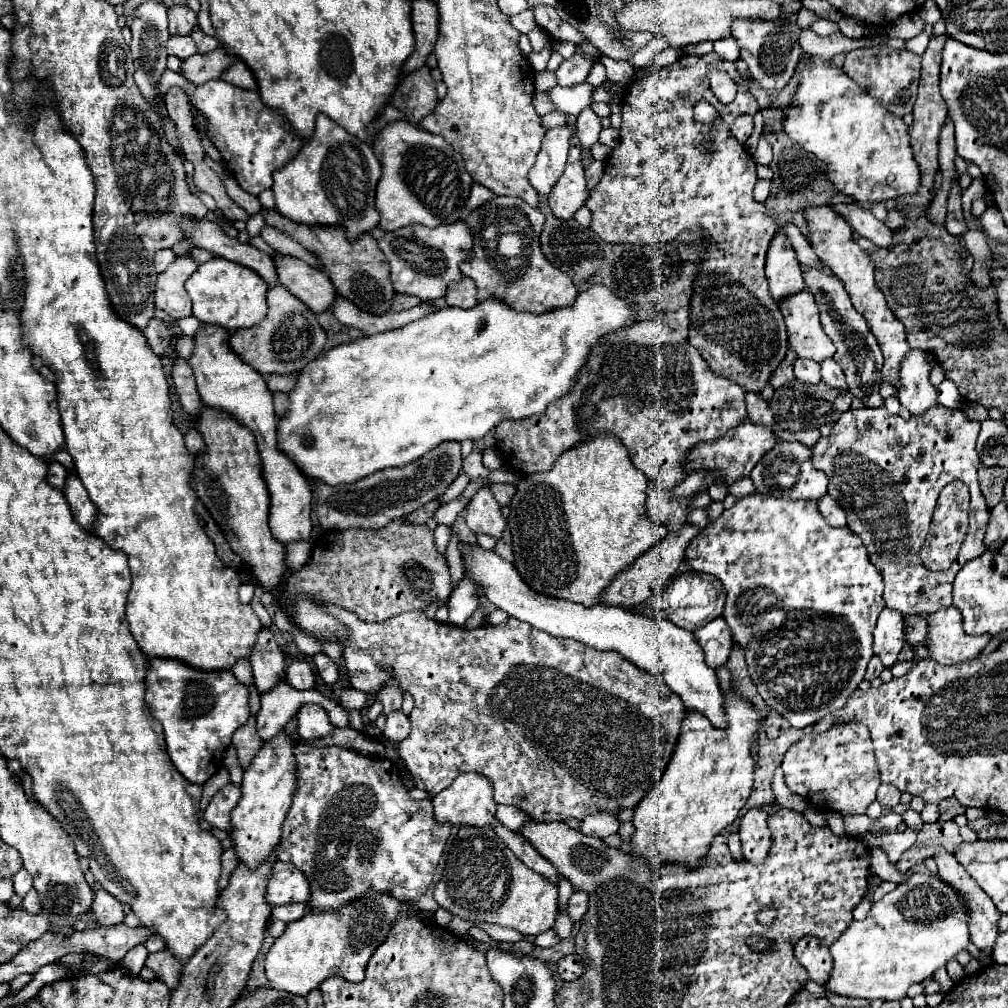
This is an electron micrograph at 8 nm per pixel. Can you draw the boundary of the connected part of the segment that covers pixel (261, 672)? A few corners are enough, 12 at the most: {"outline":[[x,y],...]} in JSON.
{"outline":[[269,627],[259,629],[249,661],[259,693],[285,673]]}

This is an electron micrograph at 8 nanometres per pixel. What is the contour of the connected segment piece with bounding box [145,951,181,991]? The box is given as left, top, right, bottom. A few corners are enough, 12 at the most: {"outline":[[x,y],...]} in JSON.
{"outline":[[169,951],[149,953],[147,963],[171,989],[179,985],[181,965]]}

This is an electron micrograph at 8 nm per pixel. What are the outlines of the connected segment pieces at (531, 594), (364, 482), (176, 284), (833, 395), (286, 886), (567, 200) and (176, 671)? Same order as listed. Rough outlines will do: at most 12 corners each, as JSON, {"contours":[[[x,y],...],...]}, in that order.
{"contours":[[[477,545],[463,559],[495,607],[617,651],[725,727],[691,631],[615,605],[539,595]],[[461,445],[349,485],[311,481],[319,525],[383,529],[437,499]],[[189,255],[157,275],[155,305],[173,319],[191,315],[183,287],[197,269]],[[799,381],[775,389],[769,407],[787,431],[833,425],[845,393]],[[277,861],[267,901],[311,899],[311,885],[293,863]],[[573,133],[565,171],[547,197],[559,219],[571,219],[589,191]],[[147,657],[145,703],[191,783],[249,717],[231,671]]]}

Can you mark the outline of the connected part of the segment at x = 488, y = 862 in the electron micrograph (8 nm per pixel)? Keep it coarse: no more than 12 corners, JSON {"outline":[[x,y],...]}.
{"outline":[[461,827],[435,901],[539,935],[557,885],[491,827]]}

